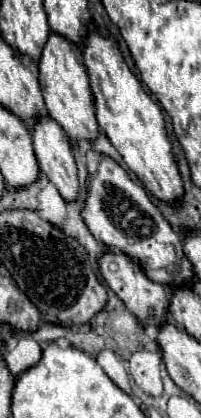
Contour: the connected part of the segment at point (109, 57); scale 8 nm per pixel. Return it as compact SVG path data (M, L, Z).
M92 26L92 34L80 52L90 76L96 118L102 132L108 136L112 146L122 154L128 168L138 176L138 180L152 196L166 204L178 204L184 196L184 184L160 106L148 98L136 76L128 70L116 42L112 38L104 38L96 26Z

